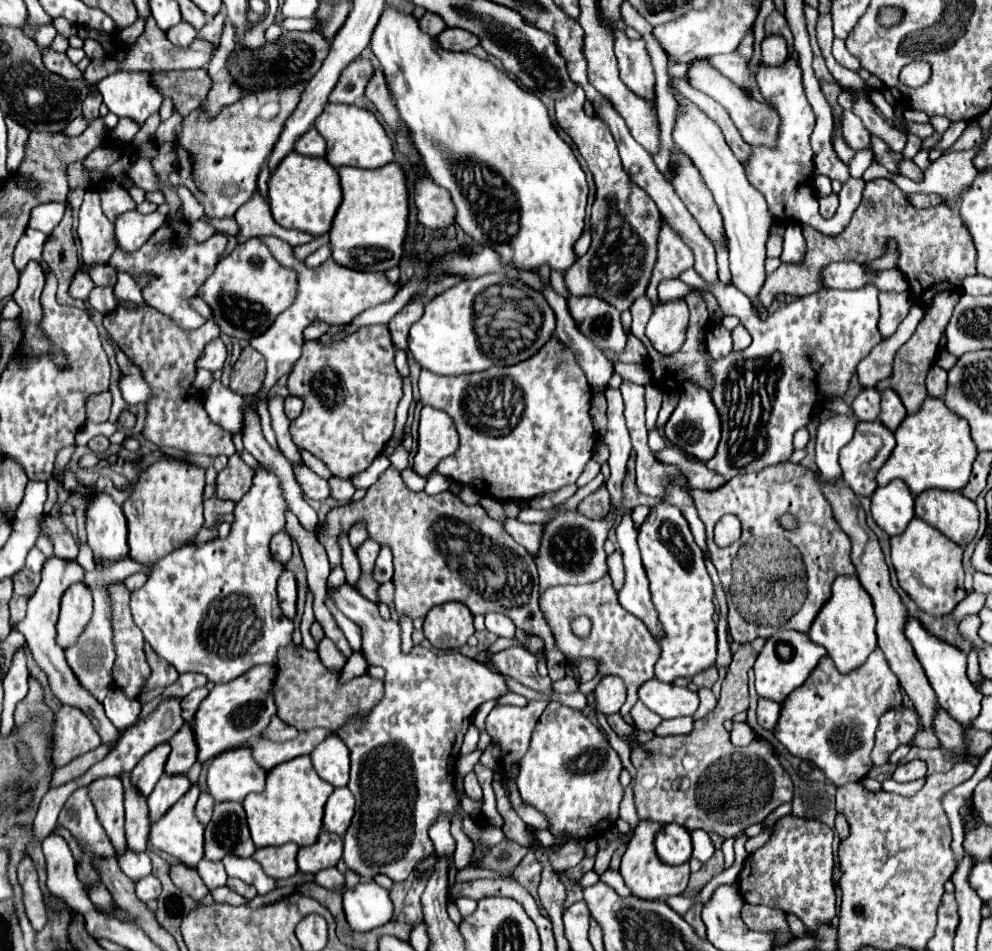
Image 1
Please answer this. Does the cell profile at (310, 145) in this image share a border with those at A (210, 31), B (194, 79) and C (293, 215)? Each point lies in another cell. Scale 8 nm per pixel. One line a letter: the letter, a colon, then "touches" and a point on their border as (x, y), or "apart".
A: apart
B: apart
C: touches (308, 155)

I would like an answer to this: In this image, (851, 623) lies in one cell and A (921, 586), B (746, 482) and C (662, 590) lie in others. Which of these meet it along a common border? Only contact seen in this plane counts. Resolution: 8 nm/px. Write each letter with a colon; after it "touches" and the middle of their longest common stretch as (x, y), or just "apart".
A: apart
B: touches (828, 597)
C: apart

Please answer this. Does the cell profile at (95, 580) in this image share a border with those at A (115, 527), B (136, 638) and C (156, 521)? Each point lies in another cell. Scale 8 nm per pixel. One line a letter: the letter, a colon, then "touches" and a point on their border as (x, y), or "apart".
A: touches (113, 562)
B: touches (115, 582)
C: touches (138, 561)

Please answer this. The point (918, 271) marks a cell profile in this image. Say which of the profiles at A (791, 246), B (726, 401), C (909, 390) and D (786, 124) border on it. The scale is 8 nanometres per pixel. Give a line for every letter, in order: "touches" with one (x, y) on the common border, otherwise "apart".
A: touches (805, 252)
B: touches (809, 293)
C: touches (942, 290)
D: touches (845, 226)

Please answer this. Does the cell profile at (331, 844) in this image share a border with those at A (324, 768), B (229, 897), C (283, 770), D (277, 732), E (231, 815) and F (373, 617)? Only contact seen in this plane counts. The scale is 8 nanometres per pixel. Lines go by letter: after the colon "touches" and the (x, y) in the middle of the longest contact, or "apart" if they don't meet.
A: apart
B: apart
C: touches (313, 842)
D: apart
E: apart
F: touches (342, 846)

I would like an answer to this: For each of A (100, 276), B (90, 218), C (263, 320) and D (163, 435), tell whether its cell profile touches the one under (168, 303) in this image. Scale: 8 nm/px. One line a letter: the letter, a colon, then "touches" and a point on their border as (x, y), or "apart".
A: touches (112, 266)
B: touches (111, 254)
C: touches (208, 274)
D: touches (172, 321)

